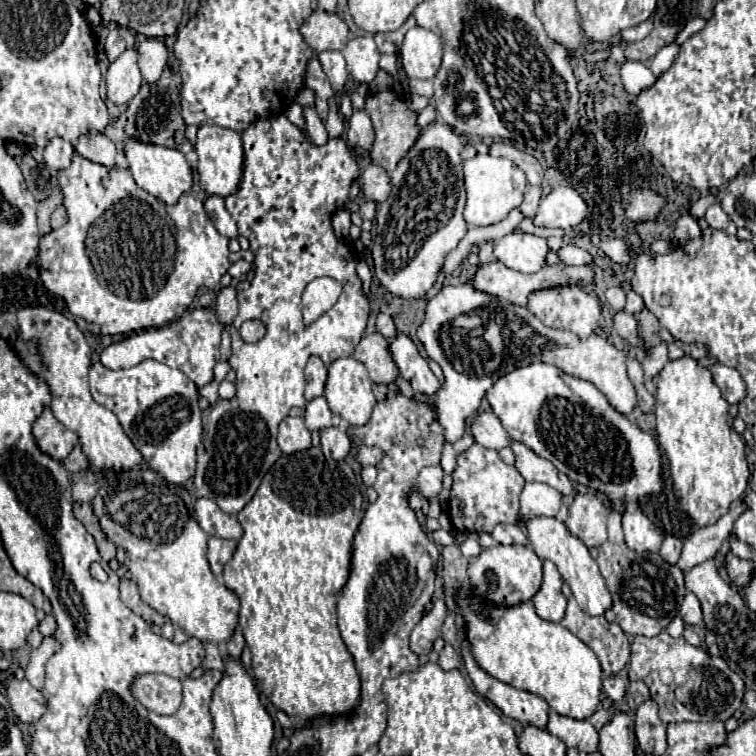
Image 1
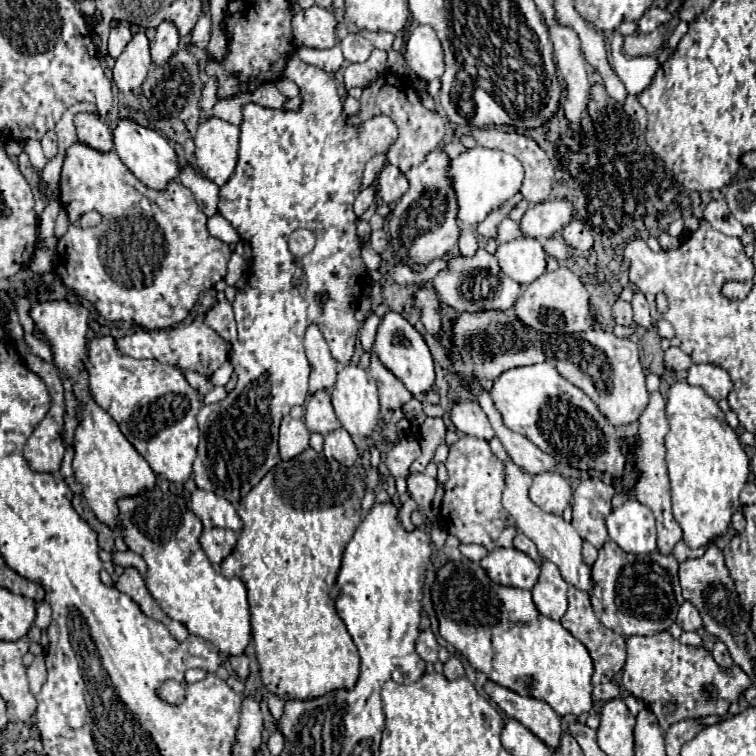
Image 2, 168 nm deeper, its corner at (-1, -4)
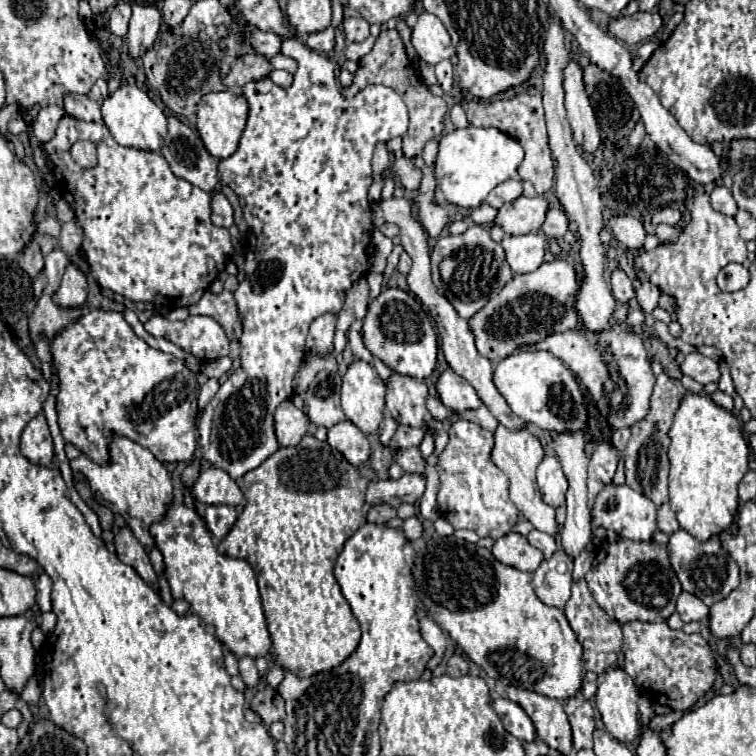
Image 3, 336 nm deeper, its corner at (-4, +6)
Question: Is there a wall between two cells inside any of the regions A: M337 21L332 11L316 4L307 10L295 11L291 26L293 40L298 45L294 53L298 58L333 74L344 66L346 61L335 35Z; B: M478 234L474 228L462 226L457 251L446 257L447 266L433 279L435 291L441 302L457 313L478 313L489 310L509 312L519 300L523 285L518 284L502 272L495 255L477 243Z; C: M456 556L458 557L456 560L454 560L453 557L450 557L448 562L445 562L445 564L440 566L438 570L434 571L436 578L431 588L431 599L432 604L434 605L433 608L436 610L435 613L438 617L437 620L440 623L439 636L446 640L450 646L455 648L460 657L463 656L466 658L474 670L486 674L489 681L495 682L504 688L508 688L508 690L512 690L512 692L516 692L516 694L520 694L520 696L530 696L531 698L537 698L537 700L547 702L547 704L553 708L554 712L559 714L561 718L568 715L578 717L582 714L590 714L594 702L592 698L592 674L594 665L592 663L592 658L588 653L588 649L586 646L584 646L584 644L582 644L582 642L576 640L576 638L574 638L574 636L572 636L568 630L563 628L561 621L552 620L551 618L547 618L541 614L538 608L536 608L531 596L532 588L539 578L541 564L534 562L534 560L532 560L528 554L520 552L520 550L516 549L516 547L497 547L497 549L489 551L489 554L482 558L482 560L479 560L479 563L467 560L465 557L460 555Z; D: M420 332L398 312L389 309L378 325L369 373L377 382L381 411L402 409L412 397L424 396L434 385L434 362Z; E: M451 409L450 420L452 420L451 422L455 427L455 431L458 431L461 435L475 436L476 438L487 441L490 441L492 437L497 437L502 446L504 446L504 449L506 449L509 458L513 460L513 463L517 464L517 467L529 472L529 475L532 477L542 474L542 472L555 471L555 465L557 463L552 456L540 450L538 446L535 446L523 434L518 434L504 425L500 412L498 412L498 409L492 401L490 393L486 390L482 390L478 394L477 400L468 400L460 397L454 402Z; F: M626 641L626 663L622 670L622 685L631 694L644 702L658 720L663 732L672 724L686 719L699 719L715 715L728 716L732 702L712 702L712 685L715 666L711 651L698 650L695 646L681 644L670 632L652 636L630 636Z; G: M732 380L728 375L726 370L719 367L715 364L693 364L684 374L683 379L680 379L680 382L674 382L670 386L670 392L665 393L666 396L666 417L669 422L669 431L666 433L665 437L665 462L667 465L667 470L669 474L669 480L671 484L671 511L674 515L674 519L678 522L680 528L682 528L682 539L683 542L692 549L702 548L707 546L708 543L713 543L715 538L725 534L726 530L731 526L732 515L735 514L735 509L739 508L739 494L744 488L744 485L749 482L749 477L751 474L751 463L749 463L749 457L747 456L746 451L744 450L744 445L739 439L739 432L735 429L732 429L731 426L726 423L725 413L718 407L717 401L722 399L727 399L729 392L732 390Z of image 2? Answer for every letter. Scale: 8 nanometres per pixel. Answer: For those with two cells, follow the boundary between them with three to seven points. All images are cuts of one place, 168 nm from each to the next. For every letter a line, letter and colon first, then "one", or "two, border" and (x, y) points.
A: two, border (338, 45), (322, 49), (307, 47), (301, 44), (298, 46)
B: two, border (479, 246), (471, 255), (464, 255), (457, 251)
C: two, border (479, 562), (484, 572), (493, 581), (508, 586), (522, 587), (530, 591)
D: two, border (373, 353), (391, 373), (413, 395)
E: two, border (477, 400), (487, 418), (495, 436)
F: one
G: two, border (682, 379), (691, 385), (698, 385), (716, 401)

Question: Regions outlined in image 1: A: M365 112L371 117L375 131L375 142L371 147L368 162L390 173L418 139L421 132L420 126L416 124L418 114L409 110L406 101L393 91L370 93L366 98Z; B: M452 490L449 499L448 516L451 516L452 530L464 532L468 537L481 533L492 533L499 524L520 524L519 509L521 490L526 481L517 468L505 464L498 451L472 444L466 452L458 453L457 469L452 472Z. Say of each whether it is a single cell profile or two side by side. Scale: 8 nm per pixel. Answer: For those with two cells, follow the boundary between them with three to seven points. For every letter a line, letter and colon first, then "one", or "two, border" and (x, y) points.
A: one
B: one

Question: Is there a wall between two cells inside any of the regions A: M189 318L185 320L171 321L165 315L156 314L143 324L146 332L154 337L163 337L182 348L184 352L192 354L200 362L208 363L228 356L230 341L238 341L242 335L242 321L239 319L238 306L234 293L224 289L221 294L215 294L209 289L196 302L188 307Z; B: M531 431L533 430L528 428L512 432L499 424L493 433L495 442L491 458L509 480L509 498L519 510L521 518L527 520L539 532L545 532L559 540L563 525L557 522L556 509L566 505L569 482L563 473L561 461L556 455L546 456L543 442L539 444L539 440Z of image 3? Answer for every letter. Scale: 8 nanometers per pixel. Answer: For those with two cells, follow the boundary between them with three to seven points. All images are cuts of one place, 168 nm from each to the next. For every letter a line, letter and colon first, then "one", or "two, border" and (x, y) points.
A: two, border (189, 315), (209, 315), (219, 324), (230, 340)
B: two, border (545, 456), (536, 465), (535, 480), (541, 498), (556, 508)

